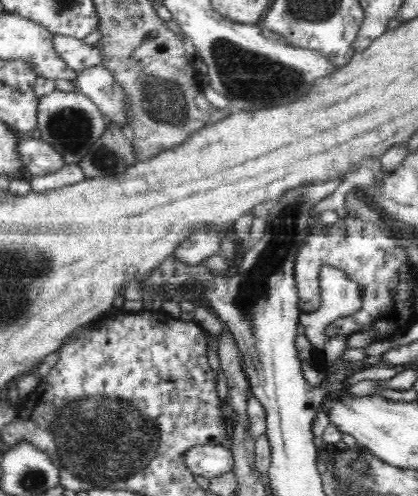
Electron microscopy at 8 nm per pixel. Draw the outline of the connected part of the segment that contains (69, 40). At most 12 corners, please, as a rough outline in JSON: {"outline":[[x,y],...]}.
{"outline":[[53,34],[54,51],[75,71],[98,67],[100,50]]}

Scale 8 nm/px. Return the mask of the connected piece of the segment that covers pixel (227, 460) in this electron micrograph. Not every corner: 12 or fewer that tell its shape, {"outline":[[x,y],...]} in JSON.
{"outline":[[227,444],[193,447],[186,466],[212,478],[233,470]]}

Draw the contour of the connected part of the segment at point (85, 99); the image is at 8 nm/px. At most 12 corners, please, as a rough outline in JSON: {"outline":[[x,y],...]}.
{"outline":[[78,90],[39,98],[41,140],[76,165],[108,124]]}

